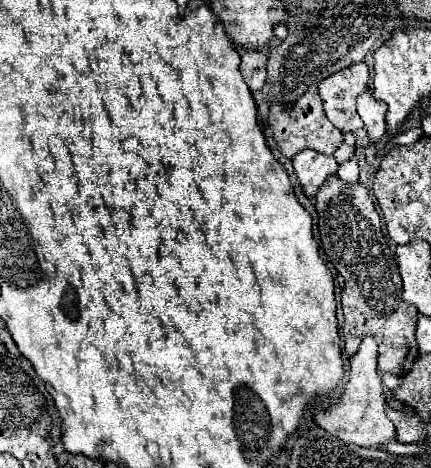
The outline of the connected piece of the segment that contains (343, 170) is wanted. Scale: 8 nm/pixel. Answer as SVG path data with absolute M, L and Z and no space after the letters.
M352 157L350 161L342 163L338 173L336 173L344 183L350 183L350 185L356 185L358 183L358 159Z

